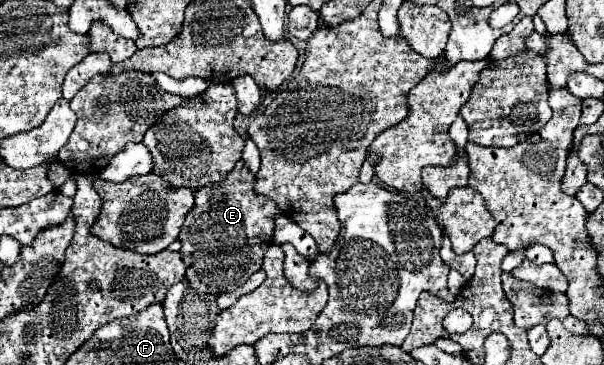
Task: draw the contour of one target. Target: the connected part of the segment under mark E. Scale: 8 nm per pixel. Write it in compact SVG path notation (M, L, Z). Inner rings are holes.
M239 161L223 183L195 191L195 205L187 213L183 231L179 233L183 245L181 255L187 265L185 279L195 291L209 295L231 293L261 269L263 253L271 245L273 219L279 207L271 199L265 199L265 195L255 195L253 183L255 177Z

